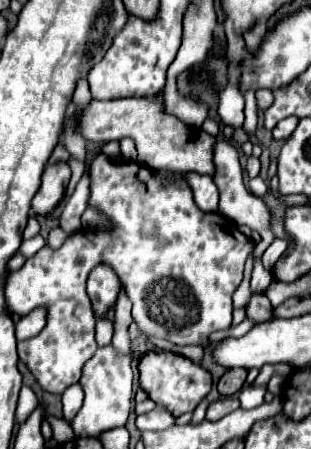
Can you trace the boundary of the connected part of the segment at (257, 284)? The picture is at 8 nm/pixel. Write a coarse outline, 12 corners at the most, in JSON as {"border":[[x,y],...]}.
{"border":[[254,259],[250,287],[254,294],[265,293],[273,276]]}

